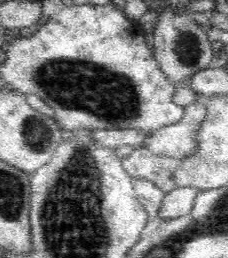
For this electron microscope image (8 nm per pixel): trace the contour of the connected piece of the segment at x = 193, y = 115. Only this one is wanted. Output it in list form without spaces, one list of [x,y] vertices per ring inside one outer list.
[[[198,96],[192,103],[185,105],[184,117],[174,125],[164,126],[155,131],[152,137],[144,139],[138,146],[148,146],[156,154],[190,156],[195,150],[195,135],[199,123],[206,115],[208,98]]]

